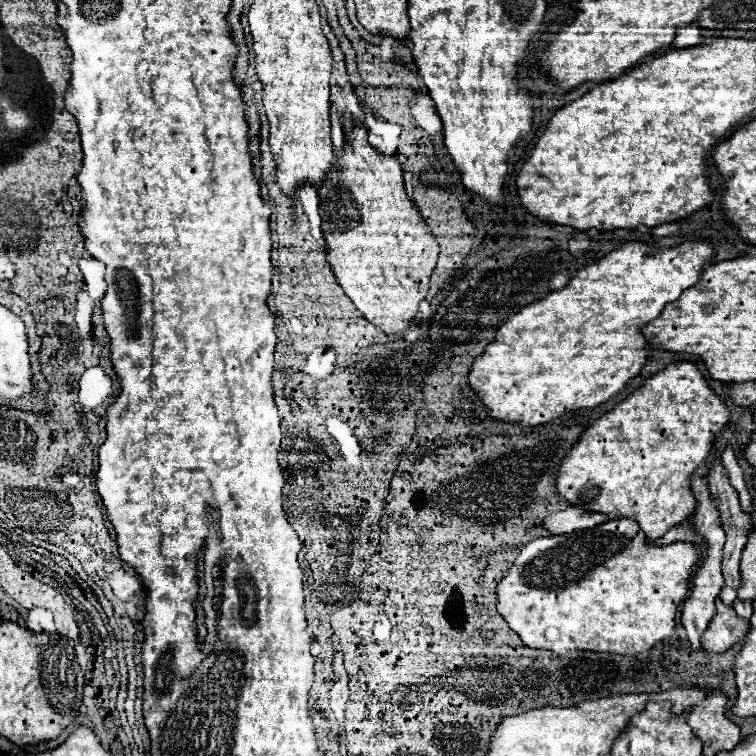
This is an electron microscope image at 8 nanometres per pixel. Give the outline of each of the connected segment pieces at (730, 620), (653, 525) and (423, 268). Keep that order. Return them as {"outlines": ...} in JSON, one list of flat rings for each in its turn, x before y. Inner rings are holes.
{"outlines":[[[716,598,716,614,708,624,706,632,700,636,702,648,708,652,726,652,732,644,744,640,750,630,750,622,738,618,734,608,726,606,720,598]],[[674,362,654,376,646,378,626,400,618,402,610,412,592,422,582,432,580,440,564,460,556,474,556,492,572,506,588,512,600,512,610,520,632,518,644,530,652,544,670,528,682,524,692,516,696,500,690,492,690,476,694,470,706,470,708,454,712,450,712,434,720,432,730,420,730,410,708,388,702,372,694,362]],[[364,124,352,126,344,138,344,148,336,152,338,160,332,166,334,172,330,172,318,188,326,258,336,276,336,282,342,286,354,306,364,314,364,318,386,334,396,334,410,326,418,312,420,300,424,300,428,294,428,280,436,266,440,248,428,224,404,190,398,156,384,156,374,146,370,146,368,130]]]}

